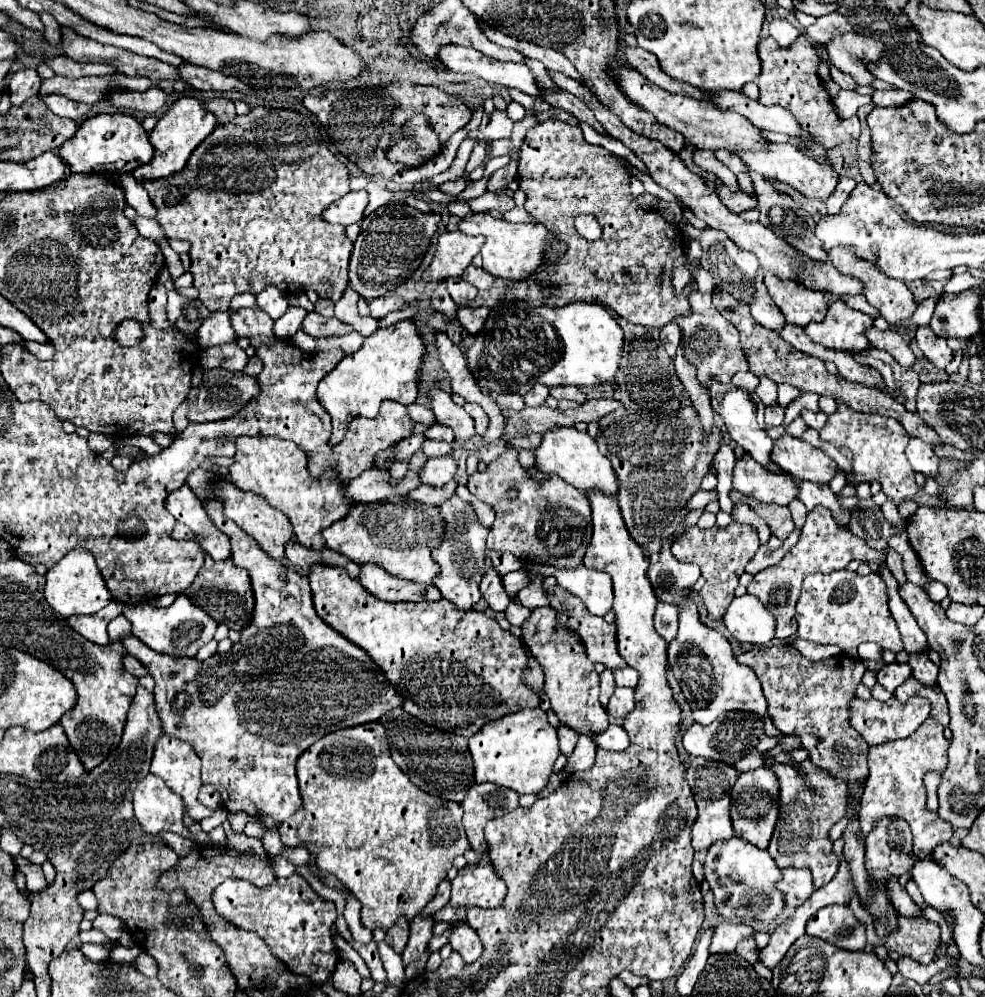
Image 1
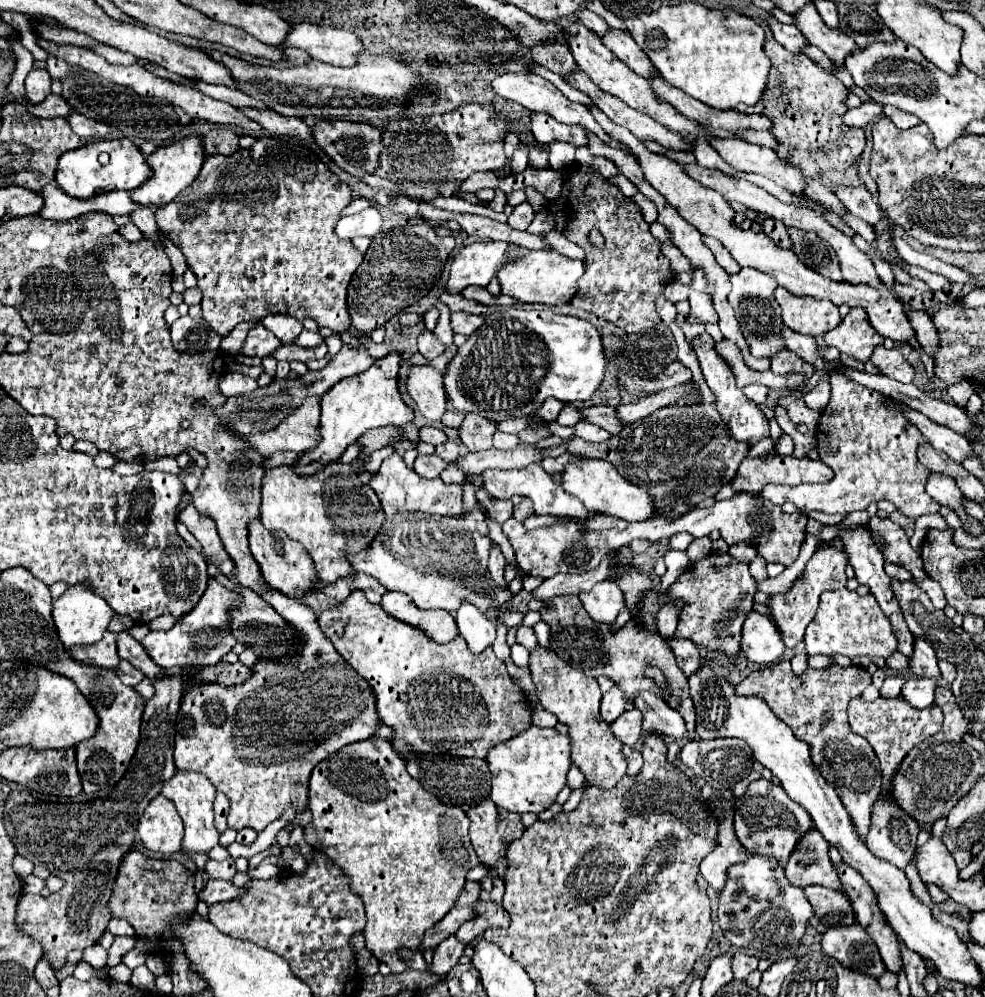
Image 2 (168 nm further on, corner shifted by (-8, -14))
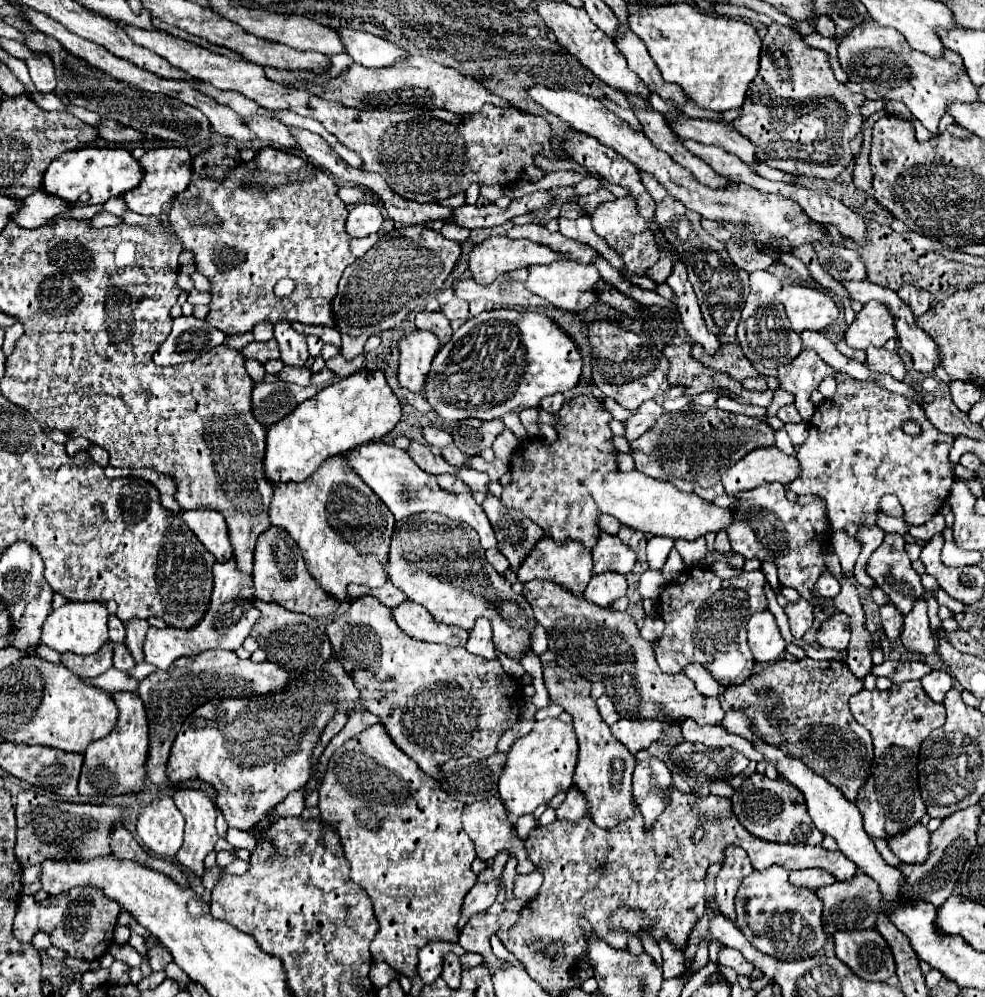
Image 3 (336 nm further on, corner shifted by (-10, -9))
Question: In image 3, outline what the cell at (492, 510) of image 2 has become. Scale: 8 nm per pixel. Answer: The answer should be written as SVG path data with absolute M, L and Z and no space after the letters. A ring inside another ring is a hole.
M487 495L487 499L483 501L483 511L497 533L501 553L509 559L515 571L525 555L531 551L533 543L543 535L541 527L535 525L531 519L525 519L523 515L517 515L515 511L503 507L501 499L497 499L495 495Z

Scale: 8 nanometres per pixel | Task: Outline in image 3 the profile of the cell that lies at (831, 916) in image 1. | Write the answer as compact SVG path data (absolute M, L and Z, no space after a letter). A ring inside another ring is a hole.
M835 931L833 939L837 957L861 979L887 981L895 973L891 949L879 931Z

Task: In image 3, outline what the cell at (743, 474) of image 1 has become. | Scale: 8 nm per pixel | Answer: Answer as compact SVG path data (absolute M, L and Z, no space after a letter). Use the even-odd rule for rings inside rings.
M835 375L837 379L837 391L833 397L825 399L815 407L815 413L809 421L809 437L799 447L801 455L801 475L787 487L795 495L819 495L827 503L827 515L833 527L835 535L843 535L843 527L849 521L855 523L875 523L875 515L879 511L879 499L881 495L897 495L903 511L905 521L913 525L927 523L933 515L939 513L943 507L949 487L953 485L953 471L949 463L949 449L953 445L953 435L945 435L943 431L937 431L929 419L925 419L925 413L921 407L905 399L901 395L893 395L891 391L885 391L873 383L857 383L857 379L849 379L849 375ZM917 421L921 425L919 435L907 435L903 431L903 423Z

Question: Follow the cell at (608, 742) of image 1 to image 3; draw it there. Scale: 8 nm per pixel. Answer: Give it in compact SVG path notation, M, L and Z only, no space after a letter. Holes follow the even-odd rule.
M639 751L635 755L637 765L633 771L633 795L641 807L645 823L655 823L655 819L665 809L665 793L671 785L671 771L663 761Z

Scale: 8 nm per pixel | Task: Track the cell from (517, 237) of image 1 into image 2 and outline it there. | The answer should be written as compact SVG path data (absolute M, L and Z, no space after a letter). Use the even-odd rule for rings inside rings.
M515 246L515 252L521 252L521 260L503 266L497 274L501 282L501 294L507 294L525 304L545 304L545 306L563 306L571 304L577 292L577 280L585 272L585 264L571 260L553 250L525 250Z

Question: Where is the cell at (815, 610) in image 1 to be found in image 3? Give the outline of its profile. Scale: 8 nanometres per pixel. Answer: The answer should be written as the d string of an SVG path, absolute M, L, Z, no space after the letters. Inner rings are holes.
M845 613L829 615L829 619L823 621L817 631L817 643L821 647L831 647L831 649L847 649L849 637L851 637L851 625L849 625L849 615Z

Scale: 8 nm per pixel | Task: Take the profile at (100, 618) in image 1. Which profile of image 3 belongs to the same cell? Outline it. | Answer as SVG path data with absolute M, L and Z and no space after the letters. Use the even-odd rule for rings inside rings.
M105 643L93 655L83 657L75 653L63 653L61 659L63 659L63 665L71 669L77 677L97 677L113 665L113 643Z

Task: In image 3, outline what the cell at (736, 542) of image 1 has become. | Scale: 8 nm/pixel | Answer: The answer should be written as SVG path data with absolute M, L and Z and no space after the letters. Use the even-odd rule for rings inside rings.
M707 567L683 571L659 597L659 615L665 619L665 635L657 641L655 653L661 671L679 673L683 665L699 661L723 685L745 681L755 667L747 647L747 621L755 611L767 607L761 589L739 587L737 577L723 581Z

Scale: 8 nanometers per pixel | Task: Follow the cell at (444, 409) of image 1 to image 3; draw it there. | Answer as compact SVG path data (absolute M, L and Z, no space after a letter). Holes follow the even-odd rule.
M415 331L399 339L401 357L397 375L405 389L417 395L423 393L431 363L437 355L437 347L441 347L439 339L429 331Z

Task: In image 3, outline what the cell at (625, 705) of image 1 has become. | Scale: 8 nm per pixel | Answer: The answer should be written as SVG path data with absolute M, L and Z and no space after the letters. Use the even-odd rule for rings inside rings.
M619 719L611 733L631 751L637 753L647 749L653 741L661 737L661 721L657 719Z

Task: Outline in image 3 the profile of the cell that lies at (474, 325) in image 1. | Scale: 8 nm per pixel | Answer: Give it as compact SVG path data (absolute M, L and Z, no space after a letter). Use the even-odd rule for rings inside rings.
M453 297L447 305L443 305L441 311L447 315L449 321L455 321L455 319L465 319L467 321L471 317L467 303L461 301L461 299L457 299L457 297Z

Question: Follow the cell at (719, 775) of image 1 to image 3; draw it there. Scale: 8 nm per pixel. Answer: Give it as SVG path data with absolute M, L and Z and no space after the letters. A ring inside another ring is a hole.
M727 847L725 849L725 859L721 865L721 871L717 875L715 887L717 887L717 907L721 909L723 915L729 919L735 919L733 915L733 899L737 893L737 887L745 875L753 871L753 865L745 851L741 847Z

